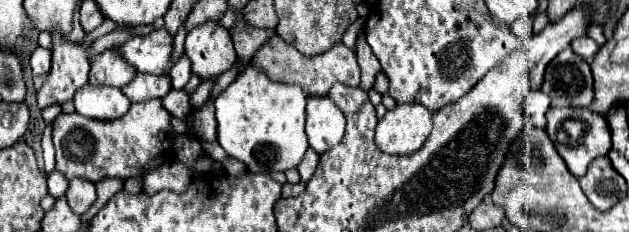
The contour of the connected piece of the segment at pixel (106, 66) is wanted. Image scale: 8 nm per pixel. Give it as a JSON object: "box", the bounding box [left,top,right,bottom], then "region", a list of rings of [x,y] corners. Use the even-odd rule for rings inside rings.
{"box":[89,46,137,88],"region":[[[117,46],[103,50],[95,58],[91,58],[91,72],[89,82],[91,84],[107,84],[123,88],[135,78],[137,70],[131,66],[119,52]]]}

